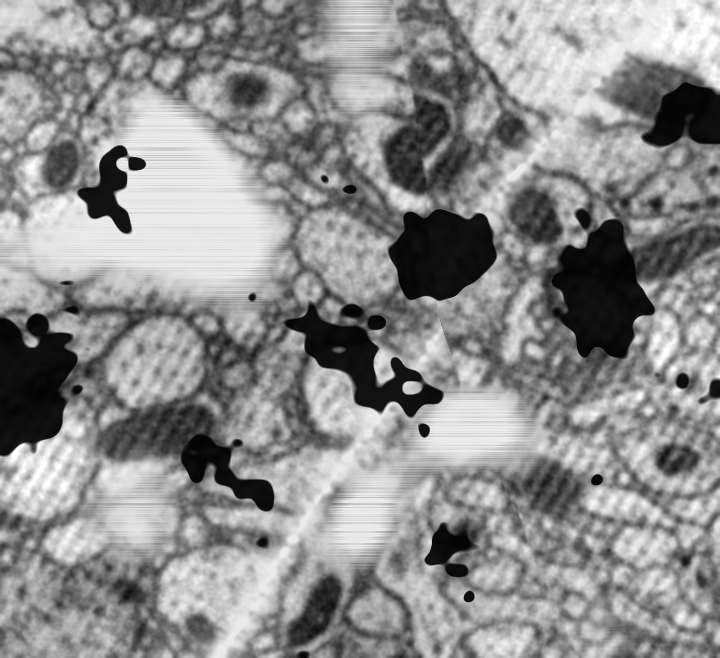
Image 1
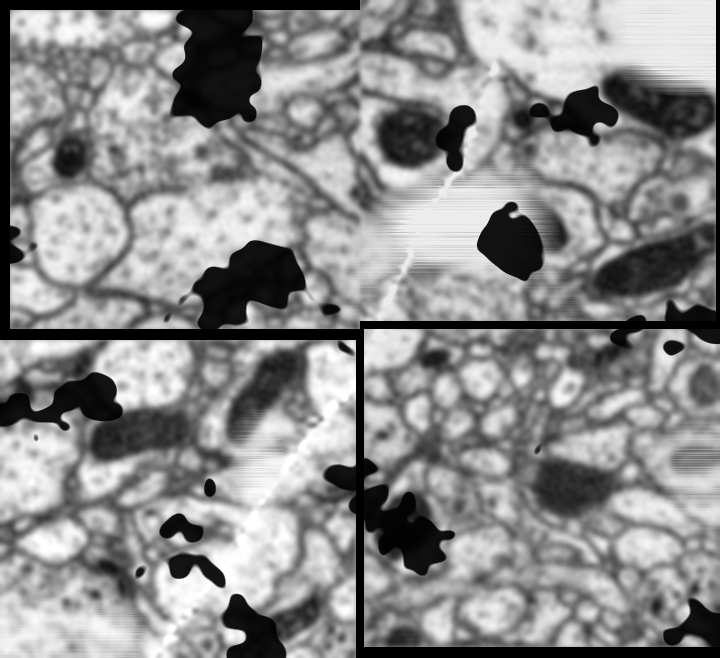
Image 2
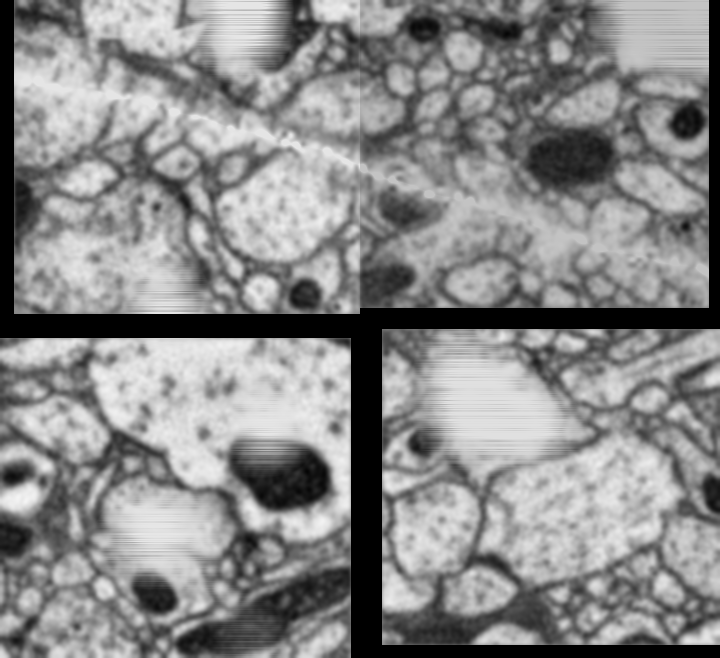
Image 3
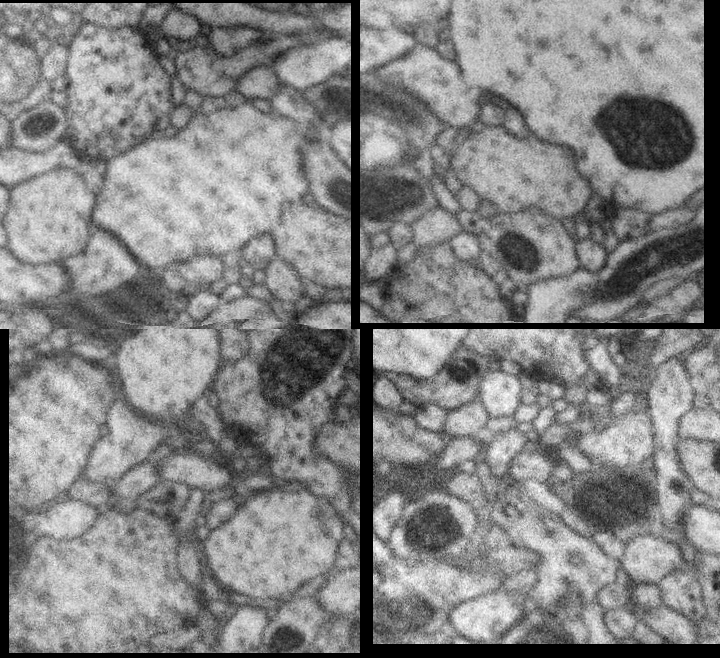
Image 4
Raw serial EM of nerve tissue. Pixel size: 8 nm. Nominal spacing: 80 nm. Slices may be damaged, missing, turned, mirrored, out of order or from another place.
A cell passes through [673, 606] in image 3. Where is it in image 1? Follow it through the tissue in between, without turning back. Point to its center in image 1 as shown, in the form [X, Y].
[308, 290]

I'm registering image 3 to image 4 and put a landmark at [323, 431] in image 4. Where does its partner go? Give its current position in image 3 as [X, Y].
[313, 88]

